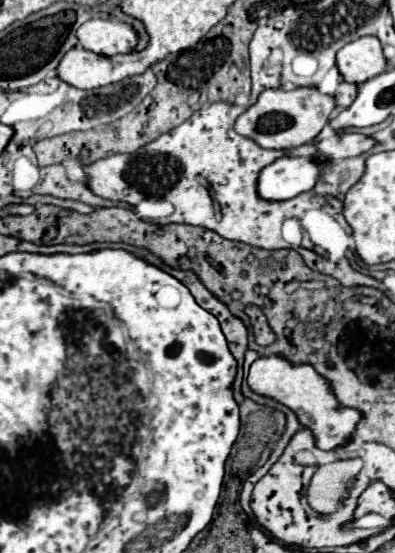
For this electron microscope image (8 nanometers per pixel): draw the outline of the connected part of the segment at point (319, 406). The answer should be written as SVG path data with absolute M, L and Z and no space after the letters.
M262 356L252 362L246 382L252 392L288 406L298 416L298 422L314 434L314 442L320 450L332 450L336 446L346 444L352 432L356 430L358 420L362 418L358 410L344 408L338 404L326 378L322 378L310 364L294 368L280 356Z

